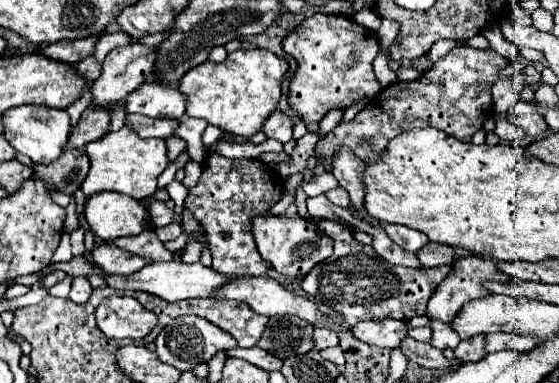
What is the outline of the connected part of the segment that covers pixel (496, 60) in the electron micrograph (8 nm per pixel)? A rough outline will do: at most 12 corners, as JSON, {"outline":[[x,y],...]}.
{"outline":[[454,47],[416,81],[380,91],[316,155],[365,164],[390,139],[436,127],[470,141],[508,61]]}

